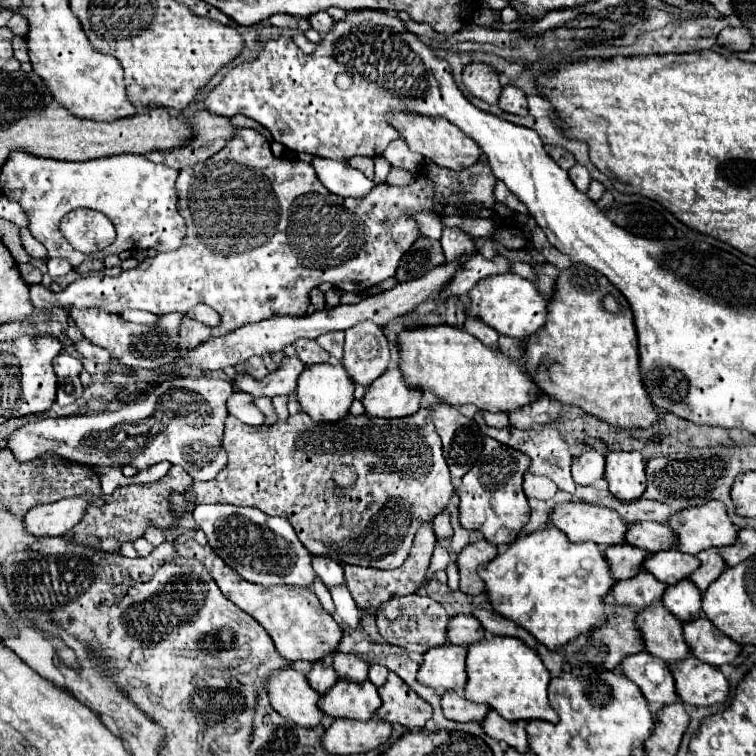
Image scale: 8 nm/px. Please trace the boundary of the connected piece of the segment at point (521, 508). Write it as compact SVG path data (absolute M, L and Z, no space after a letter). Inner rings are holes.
M486 437L482 459L462 477L462 485L456 489L460 497L460 525L468 531L480 531L492 545L512 543L530 517L528 499L522 495L522 477L526 469L526 455Z

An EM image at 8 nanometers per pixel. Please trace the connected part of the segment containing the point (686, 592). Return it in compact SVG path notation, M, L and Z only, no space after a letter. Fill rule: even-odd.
M682 579L680 583L666 587L662 603L676 619L686 623L690 619L700 617L702 593L698 591L698 587L694 587L694 583L690 583L690 579Z

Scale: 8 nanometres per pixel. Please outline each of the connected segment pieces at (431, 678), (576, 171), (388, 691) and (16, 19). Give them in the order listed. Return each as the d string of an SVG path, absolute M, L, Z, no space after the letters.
M440 645L424 653L424 661L416 675L418 683L432 687L434 691L454 689L458 693L464 691L466 685L466 647L458 645Z
M574 165L574 167L568 171L568 175L570 175L570 179L572 179L572 183L576 185L578 191L582 191L582 193L588 191L588 185L590 185L590 173L586 171L586 167Z
M390 673L384 687L378 689L382 707L376 711L376 717L388 723L400 723L408 729L422 729L424 723L432 717L432 707L414 695L398 675Z
M12 15L12 19L8 21L8 29L10 29L14 35L26 37L26 33L28 33L28 21L26 21L22 15Z

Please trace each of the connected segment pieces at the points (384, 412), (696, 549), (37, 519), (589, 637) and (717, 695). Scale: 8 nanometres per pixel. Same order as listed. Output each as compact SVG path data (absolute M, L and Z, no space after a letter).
M388 369L364 393L362 405L368 417L398 419L414 415L420 409L422 393L406 387L400 369Z
M720 501L686 507L670 515L666 525L676 533L678 549L690 555L698 555L702 549L710 547L732 545L738 533Z
M80 495L62 499L48 505L36 505L24 515L24 529L34 537L60 537L66 535L84 515L88 505L102 505L100 497Z
M606 605L604 607L606 613L606 625L604 627L596 627L584 635L578 635L576 639L572 639L570 643L566 643L562 647L562 653L566 657L566 661L576 667L582 663L592 663L592 665L604 665L604 669L612 671L620 665L620 661L628 655L640 653L644 651L644 643L642 643L642 635L636 631L636 611L632 607L622 607L622 605Z
M696 657L674 661L668 667L676 681L676 693L686 705L708 707L726 701L728 681L716 667L702 663Z

